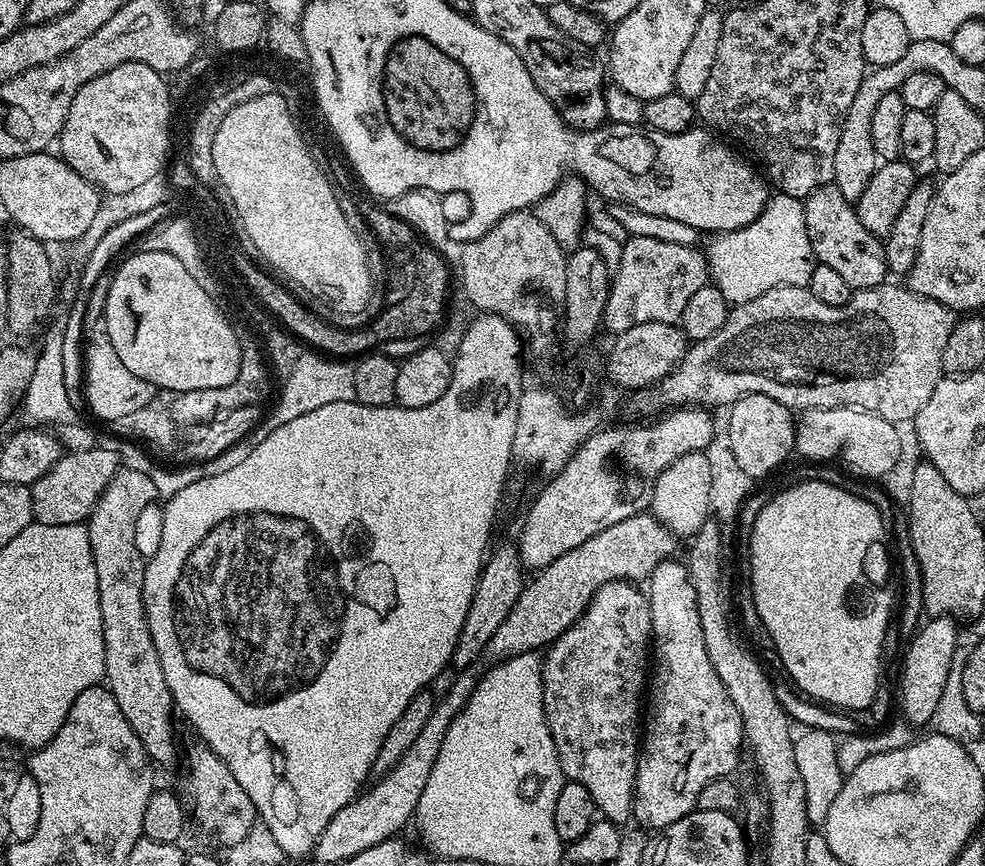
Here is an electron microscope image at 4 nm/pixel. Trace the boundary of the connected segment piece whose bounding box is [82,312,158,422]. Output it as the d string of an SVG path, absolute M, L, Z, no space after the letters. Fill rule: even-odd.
M87 312L87 317L92 320L92 324L84 321L83 331L83 394L86 397L87 407L92 407L92 412L100 420L111 422L118 418L126 418L126 414L135 414L138 410L142 410L142 406L146 406L146 402L150 402L157 394L158 389L150 382L146 382L142 378L138 378L138 374L130 374L130 370L126 370L126 366L122 366L122 358L118 358L114 345L110 342L110 330L106 330L106 322L100 324L104 319L104 313L99 315L96 312ZM96 332L100 332L100 336L104 336L104 340L92 340L92 336L96 336Z

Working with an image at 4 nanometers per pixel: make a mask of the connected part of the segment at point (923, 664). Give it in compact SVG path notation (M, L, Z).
M933 617L925 621L916 635L909 641L904 658L900 690L902 692L902 710L909 725L929 725L932 714L940 702L946 678L950 672L952 656L960 644L956 623L951 617Z

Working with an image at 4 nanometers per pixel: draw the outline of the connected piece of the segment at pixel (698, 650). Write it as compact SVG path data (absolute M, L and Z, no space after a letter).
M676 558L662 561L646 581L646 595L650 602L656 673L650 676L652 713L649 716L647 713L644 732L642 728L642 743L638 748L632 814L637 825L659 830L693 812L698 794L702 794L702 786L706 786L706 782L733 775L732 771L740 764L740 747L743 749L746 741L738 706L734 706L730 694L726 694L726 686L722 686L722 678L718 678L714 670L713 658L704 641L698 598L694 594L687 563L680 561L679 564Z

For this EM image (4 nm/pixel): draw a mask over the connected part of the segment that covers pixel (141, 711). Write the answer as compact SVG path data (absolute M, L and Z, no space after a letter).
M121 467L120 471L114 474L114 478L110 482L110 486L106 486L106 490L98 498L98 502L94 506L91 516L86 521L88 529L88 537L90 538L90 550L94 558L94 570L98 570L98 602L102 606L102 622L104 623L104 680L106 687L114 694L114 698L118 702L118 707L122 709L122 714L126 714L126 722L130 722L130 726L134 730L134 734L138 734L138 738L144 747L144 753L148 755L149 761L160 764L172 764L176 760L176 724L172 721L174 717L174 705L172 695L170 694L170 686L166 686L166 678L162 674L162 662L158 662L158 650L154 650L154 638L150 638L150 630L148 629L148 619L146 618L146 606L144 605L144 565L145 557L140 557L140 548L136 545L136 523L140 520L140 515L147 510L155 501L158 495L154 482L148 477L147 471L136 468Z

